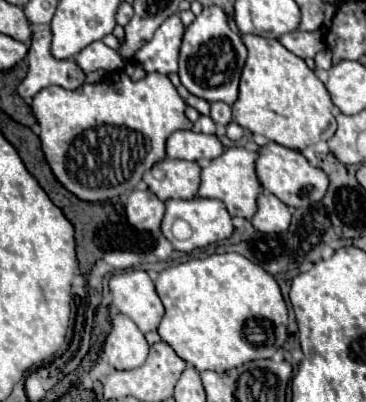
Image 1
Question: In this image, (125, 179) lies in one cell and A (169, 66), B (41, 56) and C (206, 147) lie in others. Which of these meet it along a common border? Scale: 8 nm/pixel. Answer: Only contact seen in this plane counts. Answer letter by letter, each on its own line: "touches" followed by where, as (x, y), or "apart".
A: touches (158, 72)
B: touches (55, 85)
C: touches (170, 135)

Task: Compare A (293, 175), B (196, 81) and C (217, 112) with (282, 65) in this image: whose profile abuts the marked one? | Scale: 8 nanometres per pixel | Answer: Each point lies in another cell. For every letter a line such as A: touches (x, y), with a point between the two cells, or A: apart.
A: touches (287, 146)
B: touches (242, 67)
C: touches (231, 113)

